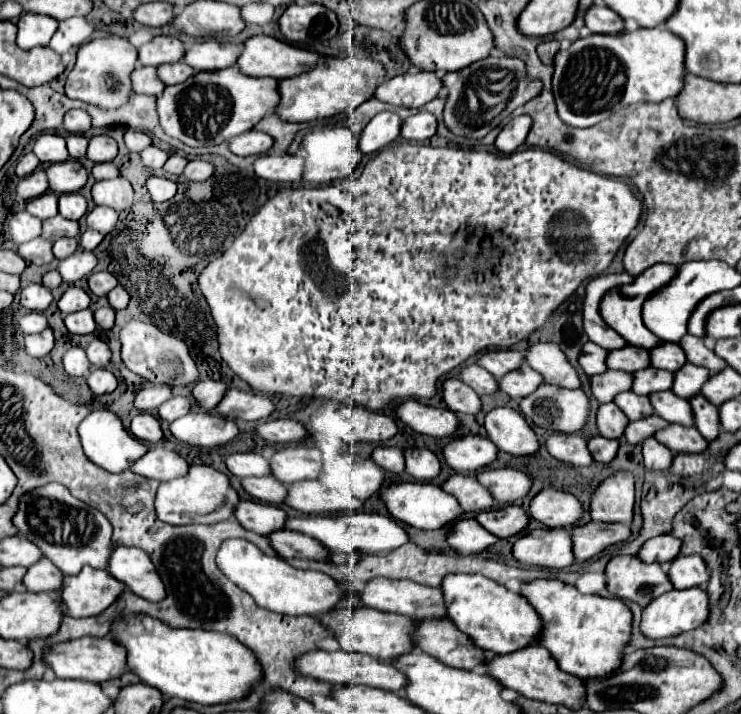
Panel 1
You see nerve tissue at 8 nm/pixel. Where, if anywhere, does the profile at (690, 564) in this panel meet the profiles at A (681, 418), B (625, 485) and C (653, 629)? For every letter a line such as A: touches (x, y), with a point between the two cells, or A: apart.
A: apart
B: apart
C: touches (690, 587)

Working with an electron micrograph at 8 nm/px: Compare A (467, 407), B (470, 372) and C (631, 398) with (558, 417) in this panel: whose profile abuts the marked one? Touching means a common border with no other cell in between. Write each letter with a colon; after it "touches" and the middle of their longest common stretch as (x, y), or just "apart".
A: apart
B: apart
C: apart

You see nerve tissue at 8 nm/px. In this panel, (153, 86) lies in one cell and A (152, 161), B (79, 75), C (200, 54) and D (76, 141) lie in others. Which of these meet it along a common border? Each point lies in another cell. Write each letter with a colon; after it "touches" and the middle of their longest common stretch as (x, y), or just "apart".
A: apart
B: touches (131, 79)
C: apart
D: apart

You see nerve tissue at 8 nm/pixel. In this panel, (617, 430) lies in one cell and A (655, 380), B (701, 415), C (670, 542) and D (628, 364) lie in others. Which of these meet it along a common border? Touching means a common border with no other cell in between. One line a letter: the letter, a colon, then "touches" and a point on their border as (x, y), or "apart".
A: apart
B: apart
C: apart
D: apart

